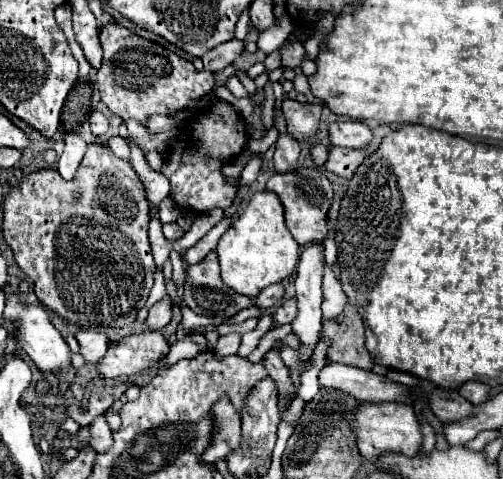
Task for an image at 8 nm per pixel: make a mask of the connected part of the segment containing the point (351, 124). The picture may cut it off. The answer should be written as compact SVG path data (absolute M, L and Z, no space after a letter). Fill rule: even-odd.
M348 119L348 121L330 123L328 137L330 137L330 143L336 145L336 147L364 149L370 143L370 139L372 139L372 131L368 129L366 123Z

